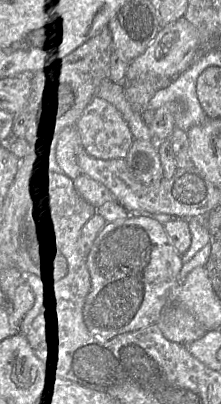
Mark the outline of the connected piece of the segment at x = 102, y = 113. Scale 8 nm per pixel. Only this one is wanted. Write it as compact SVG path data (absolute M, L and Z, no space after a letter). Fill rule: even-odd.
M96 96L85 107L76 126L83 148L97 159L125 159L135 141L116 107Z

